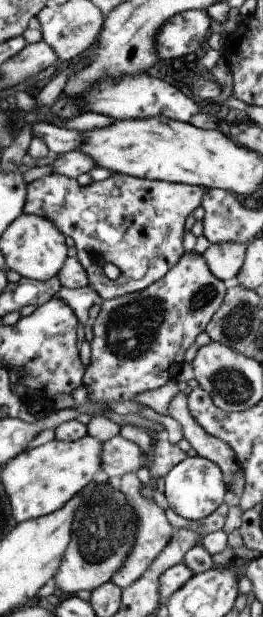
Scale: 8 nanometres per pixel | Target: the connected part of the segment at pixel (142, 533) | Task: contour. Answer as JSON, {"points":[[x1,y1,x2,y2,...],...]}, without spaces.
{"points":[[127,473,118,478,116,480,116,486,118,491,125,497,125,500,132,506,133,512,139,516,133,544,125,555,122,566,110,578,112,583,115,583,122,589,135,582,135,579,148,567,152,558,161,552,164,544,170,539,175,529,167,522,164,510,157,506,153,499,147,499,141,496,143,485,137,479,135,473]]}

